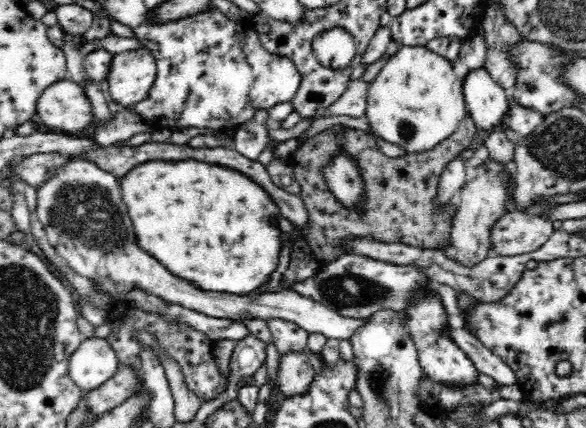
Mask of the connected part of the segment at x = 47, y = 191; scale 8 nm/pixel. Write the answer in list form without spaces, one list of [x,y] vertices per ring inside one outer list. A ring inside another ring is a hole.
[[[66,160],[61,166],[54,168],[45,180],[35,187],[35,191],[37,203],[35,214],[38,216],[38,221],[44,226],[48,241],[54,250],[68,262],[68,266],[74,271],[101,283],[109,295],[121,296],[123,299],[129,300],[132,311],[138,308],[140,310],[158,310],[162,314],[166,314],[172,322],[182,320],[182,322],[208,334],[208,339],[217,341],[228,339],[228,341],[237,342],[252,334],[252,328],[241,321],[244,319],[283,319],[294,322],[309,333],[321,333],[327,338],[340,341],[349,340],[353,333],[356,333],[356,329],[362,327],[367,321],[367,318],[355,318],[336,313],[324,304],[289,289],[261,294],[236,295],[226,292],[202,291],[191,283],[174,277],[158,261],[142,252],[134,243],[132,222],[121,196],[119,178],[100,169],[88,160]],[[164,300],[176,303],[176,305],[164,306],[162,304]]]

